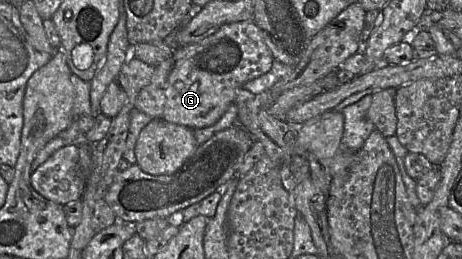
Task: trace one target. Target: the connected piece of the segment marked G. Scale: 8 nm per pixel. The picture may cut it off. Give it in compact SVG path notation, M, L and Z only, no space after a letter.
M253 19L224 24L197 43L178 46L171 58L155 68L151 82L140 91L135 108L152 119L191 129L211 126L233 104L236 90L267 73L273 61L263 34Z

